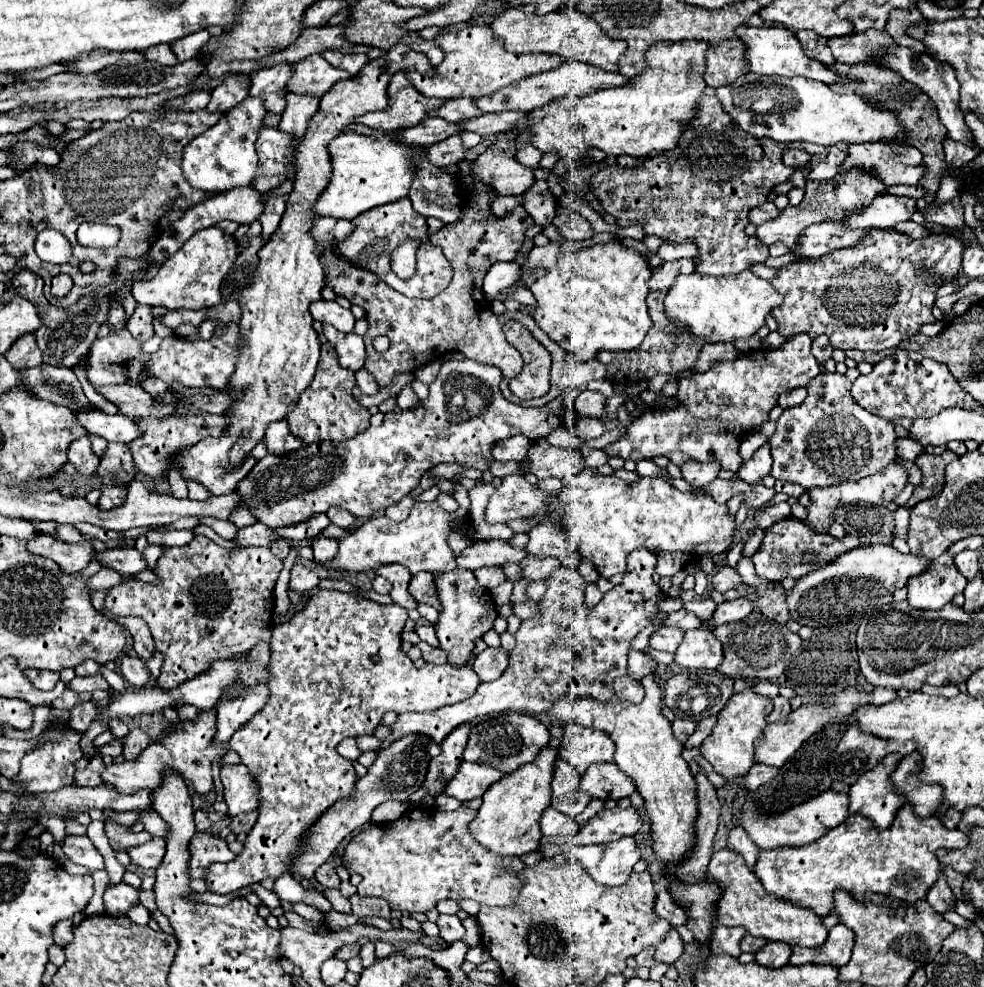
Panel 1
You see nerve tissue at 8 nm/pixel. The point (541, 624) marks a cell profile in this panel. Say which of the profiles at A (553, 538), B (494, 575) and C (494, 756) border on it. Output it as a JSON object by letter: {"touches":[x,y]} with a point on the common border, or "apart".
{"A":{"touches":[568,568]},"B":"apart","C":{"touches":[504,712]}}

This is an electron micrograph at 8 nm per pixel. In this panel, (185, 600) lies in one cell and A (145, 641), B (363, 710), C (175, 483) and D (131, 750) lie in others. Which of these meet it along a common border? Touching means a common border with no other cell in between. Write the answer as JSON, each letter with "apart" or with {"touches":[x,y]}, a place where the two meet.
{"A":{"touches":[145,623]},"B":{"touches":[270,634]},"C":"apart","D":"apart"}

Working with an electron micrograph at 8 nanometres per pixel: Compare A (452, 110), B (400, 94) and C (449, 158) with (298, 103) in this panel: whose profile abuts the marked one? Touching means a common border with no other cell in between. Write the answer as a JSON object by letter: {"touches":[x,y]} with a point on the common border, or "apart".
{"A":"apart","B":"apart","C":"apart"}

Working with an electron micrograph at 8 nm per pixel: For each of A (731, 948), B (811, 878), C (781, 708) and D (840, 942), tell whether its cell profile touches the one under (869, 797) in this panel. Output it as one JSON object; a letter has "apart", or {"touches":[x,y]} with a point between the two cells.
{"A":"apart","B":{"touches":[873,821]},"C":"apart","D":"apart"}

